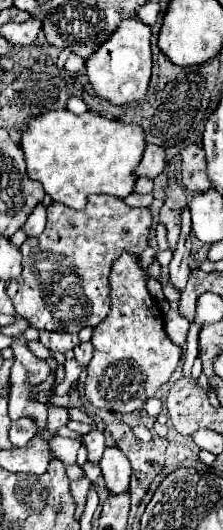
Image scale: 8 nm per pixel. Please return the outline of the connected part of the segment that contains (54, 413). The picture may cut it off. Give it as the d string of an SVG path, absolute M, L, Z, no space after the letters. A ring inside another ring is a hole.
M49 404L49 418L47 418L45 432L49 432L49 436L57 436L57 428L67 426L67 422L69 422L67 408L59 408L59 406Z

